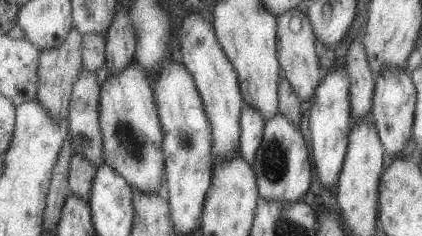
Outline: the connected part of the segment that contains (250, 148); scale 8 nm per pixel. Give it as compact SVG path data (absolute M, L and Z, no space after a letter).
M245 104L243 111L241 111L240 123L241 147L239 147L239 152L253 168L257 151L263 141L266 121L263 121L263 117L261 117L261 113L257 113L257 109Z

